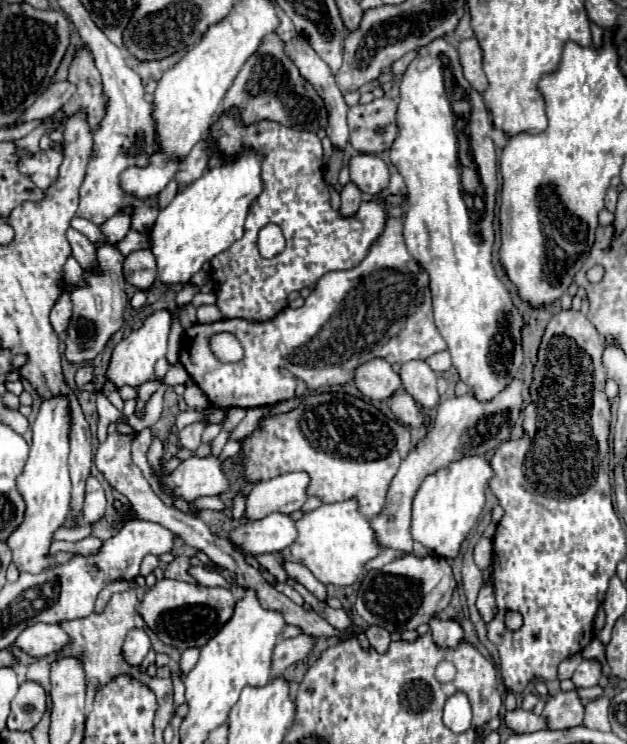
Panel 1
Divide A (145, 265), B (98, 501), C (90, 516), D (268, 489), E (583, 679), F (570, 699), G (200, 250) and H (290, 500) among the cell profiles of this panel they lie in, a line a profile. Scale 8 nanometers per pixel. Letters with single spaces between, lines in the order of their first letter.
A
B C
D H
E
F
G

